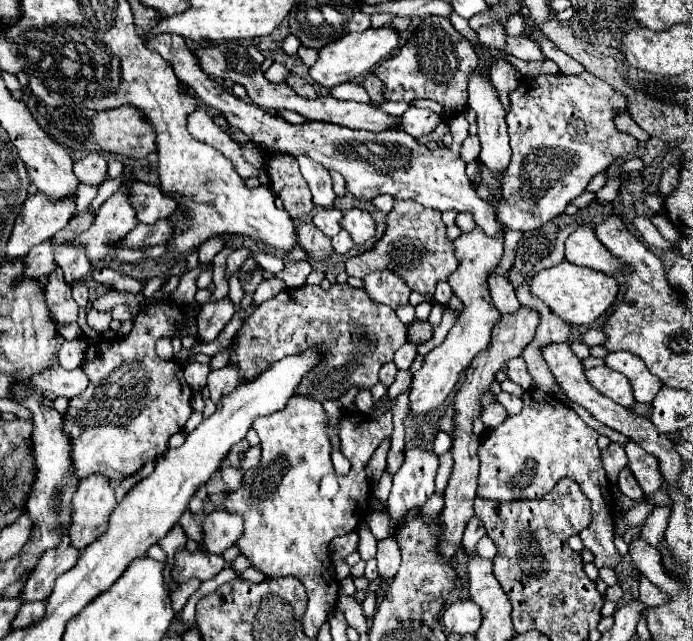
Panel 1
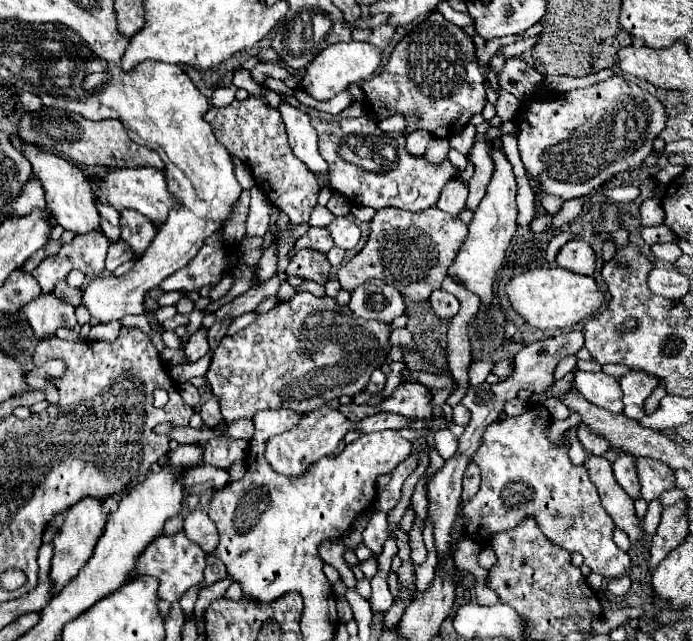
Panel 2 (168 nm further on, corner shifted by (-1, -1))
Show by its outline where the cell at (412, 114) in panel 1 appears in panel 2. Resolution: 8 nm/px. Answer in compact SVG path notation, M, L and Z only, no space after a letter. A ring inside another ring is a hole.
M416 130L412 134L406 136L406 152L412 154L412 156L422 156L428 142L430 142L430 134L426 130Z

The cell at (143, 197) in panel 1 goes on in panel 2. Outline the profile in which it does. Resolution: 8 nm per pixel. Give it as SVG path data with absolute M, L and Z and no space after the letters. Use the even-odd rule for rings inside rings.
M124 210L120 214L120 220L122 220L122 240L128 242L132 250L136 250L134 260L138 260L146 252L158 230L144 216L138 216L138 212L134 210Z

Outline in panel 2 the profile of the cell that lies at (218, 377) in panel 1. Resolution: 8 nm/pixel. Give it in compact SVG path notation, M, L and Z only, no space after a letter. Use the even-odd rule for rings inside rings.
M210 396L210 400L206 400L200 406L200 416L202 416L202 430L214 428L214 424L218 424L218 420L222 420L220 406L218 406L218 400L214 396Z

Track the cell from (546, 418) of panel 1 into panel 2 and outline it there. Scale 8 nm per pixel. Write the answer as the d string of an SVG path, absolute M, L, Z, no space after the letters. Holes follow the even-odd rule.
M530 406L522 416L506 418L502 422L490 424L482 436L482 444L474 452L472 460L480 472L482 472L482 484L480 490L468 500L462 508L464 514L464 532L466 538L486 544L494 534L506 532L514 526L518 526L524 518L534 518L538 526L542 528L542 534L552 542L560 544L558 548L564 548L566 552L578 552L584 556L584 564L594 572L602 574L604 578L620 578L630 568L630 556L622 552L614 540L612 530L614 522L608 516L608 512L600 506L600 496L596 492L596 486L590 482L588 472L584 466L574 466L568 458L568 440L564 440L562 446L554 446L548 440L548 426L550 426L550 414L544 406Z

